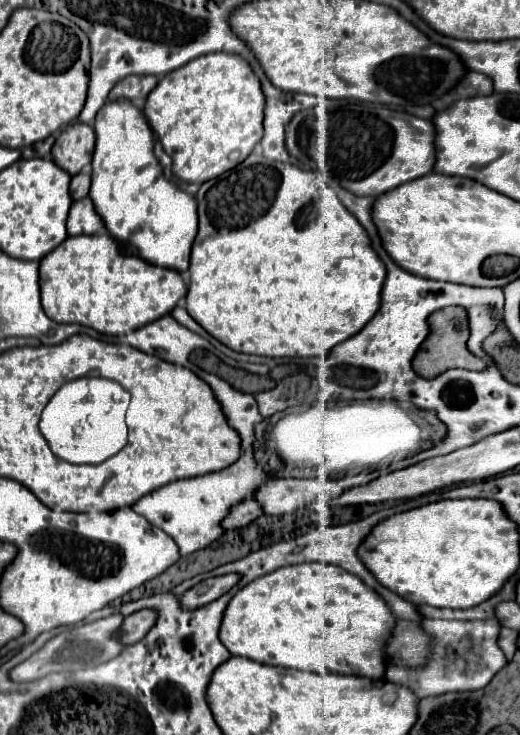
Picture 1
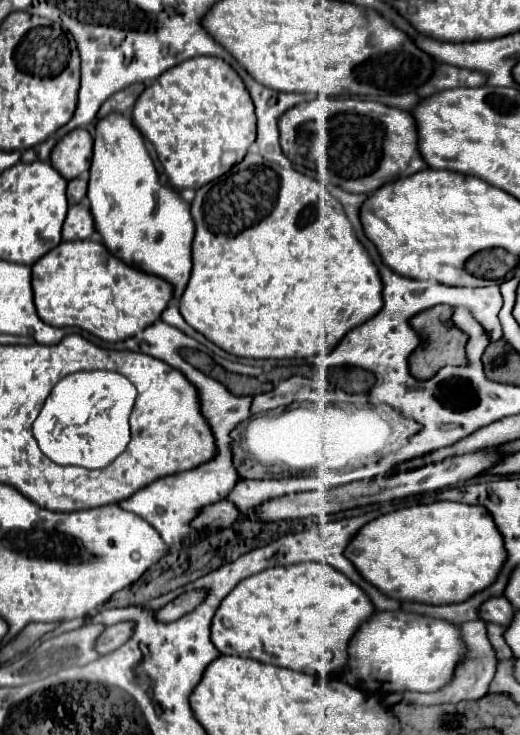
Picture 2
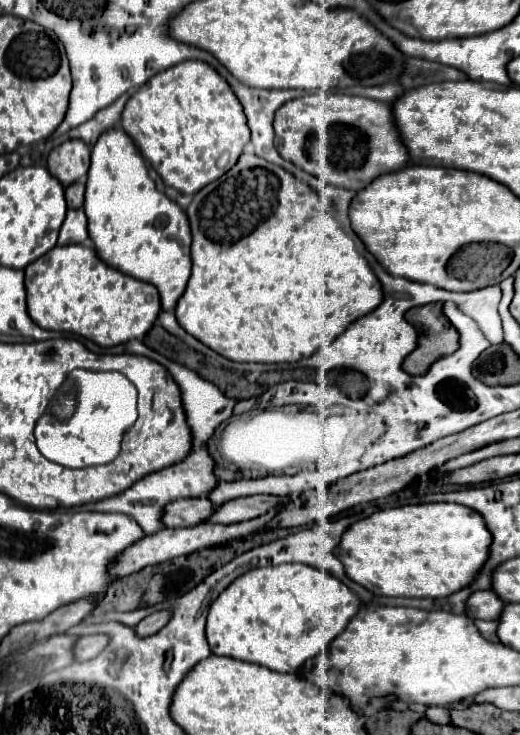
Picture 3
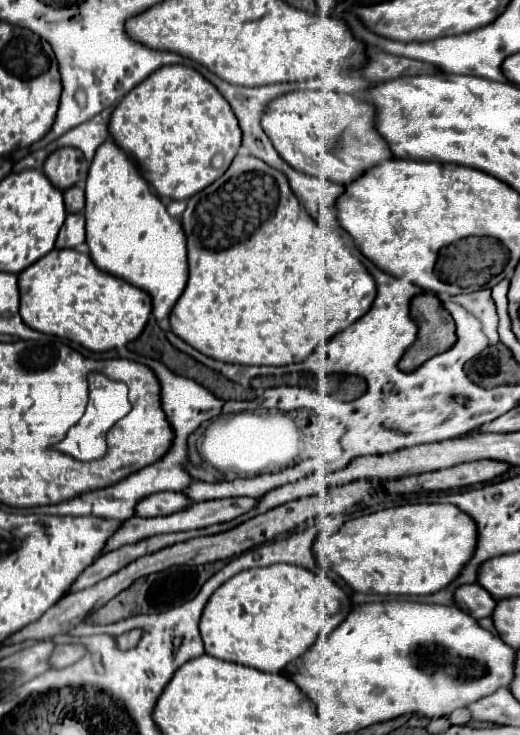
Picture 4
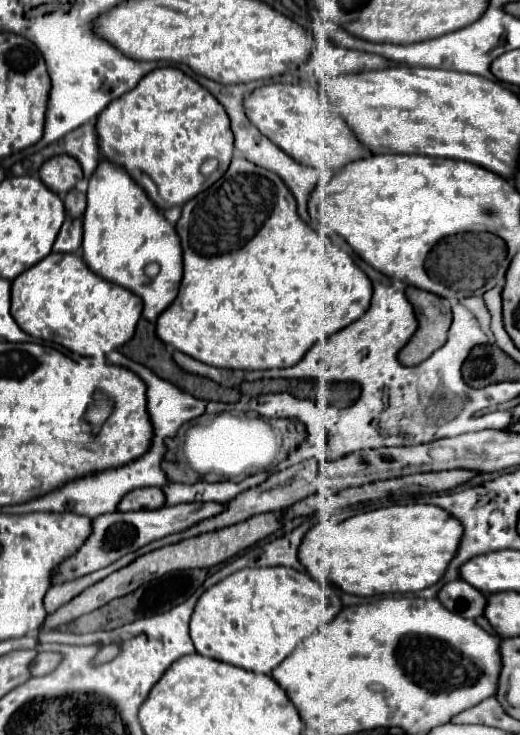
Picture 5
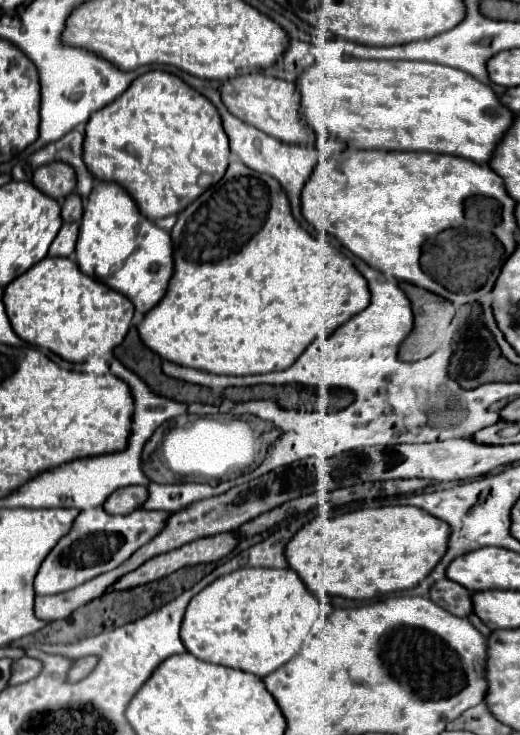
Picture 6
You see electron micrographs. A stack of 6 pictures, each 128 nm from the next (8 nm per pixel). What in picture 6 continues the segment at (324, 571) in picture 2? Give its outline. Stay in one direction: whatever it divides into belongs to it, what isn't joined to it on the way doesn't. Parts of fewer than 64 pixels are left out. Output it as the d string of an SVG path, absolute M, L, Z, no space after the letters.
M242 568L214 580L190 600L182 620L180 638L186 650L204 662L238 668L264 678L300 652L304 638L308 636L312 624L320 618L320 614L320 600L314 592L310 592L310 588L304 586L304 582L294 570Z

